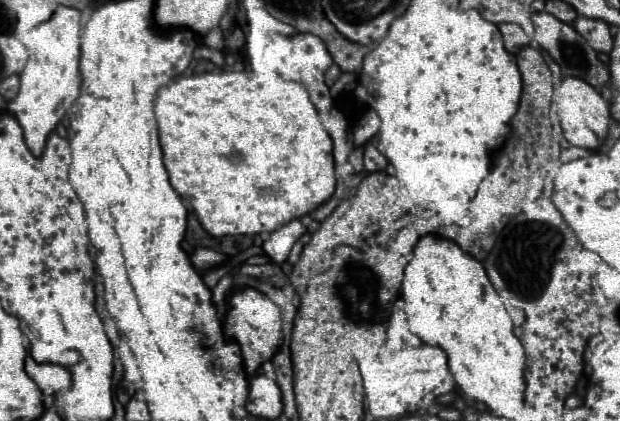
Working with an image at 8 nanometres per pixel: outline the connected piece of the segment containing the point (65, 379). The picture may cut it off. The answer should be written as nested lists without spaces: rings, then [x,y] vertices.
[[[28,356],[26,374],[38,384],[44,396],[70,388],[70,372],[66,372],[66,368],[58,368],[58,364],[38,364]]]

